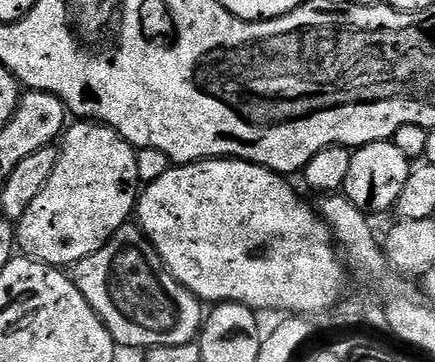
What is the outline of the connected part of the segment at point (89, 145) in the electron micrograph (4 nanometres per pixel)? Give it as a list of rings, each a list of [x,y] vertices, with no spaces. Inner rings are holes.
[[[80,120],[62,134],[57,149],[53,175],[29,203],[25,215],[17,222],[17,249],[22,256],[56,267],[73,267],[81,259],[92,257],[136,212],[141,182],[137,175],[137,152],[117,131],[94,121]]]

